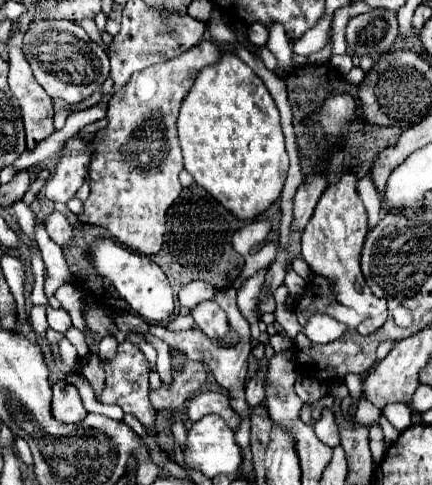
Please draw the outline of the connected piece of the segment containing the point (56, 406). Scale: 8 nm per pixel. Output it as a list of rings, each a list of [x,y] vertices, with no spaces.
[[[59,381],[53,385],[51,409],[55,419],[63,423],[79,423],[87,415],[77,387],[67,381]]]

